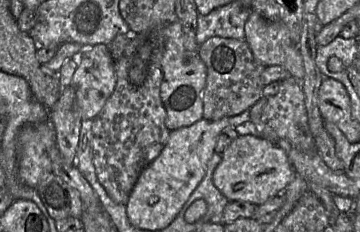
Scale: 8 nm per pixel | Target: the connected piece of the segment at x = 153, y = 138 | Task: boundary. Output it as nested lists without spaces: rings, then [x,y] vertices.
[[[164,26],[130,35],[122,57],[115,61],[116,86],[100,113],[93,119],[93,164],[108,195],[127,204],[140,173],[163,150],[170,130],[165,125],[166,109],[160,97],[163,80],[161,58]]]

